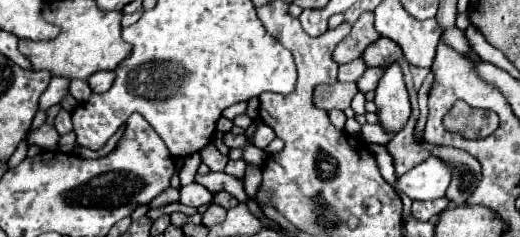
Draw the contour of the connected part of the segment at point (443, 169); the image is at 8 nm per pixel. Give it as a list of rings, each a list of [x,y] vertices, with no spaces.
[[[429,156],[423,164],[411,168],[397,178],[397,188],[411,200],[435,200],[445,196],[451,182],[451,174],[441,158]]]

